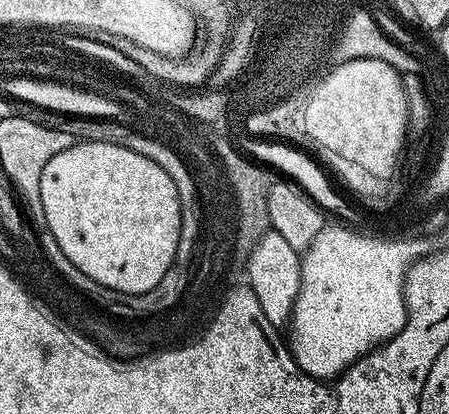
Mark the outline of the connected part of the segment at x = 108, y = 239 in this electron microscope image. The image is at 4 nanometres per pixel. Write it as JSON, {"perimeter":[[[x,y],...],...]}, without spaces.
{"perimeter":[[[86,144],[86,148],[74,148],[74,152],[62,152],[50,168],[46,168],[46,176],[42,177],[42,200],[46,200],[46,216],[50,216],[50,226],[54,232],[50,237],[56,240],[64,258],[76,266],[77,271],[82,271],[89,280],[102,288],[109,288],[114,292],[122,292],[124,295],[142,295],[151,291],[168,274],[168,270],[174,264],[177,257],[177,246],[181,236],[181,202],[178,200],[176,186],[172,179],[164,172],[156,162],[150,161],[143,154],[134,150],[122,152],[122,148],[106,148],[106,144]]]}

